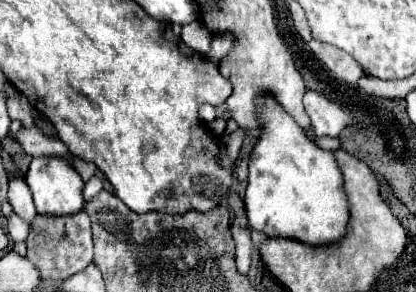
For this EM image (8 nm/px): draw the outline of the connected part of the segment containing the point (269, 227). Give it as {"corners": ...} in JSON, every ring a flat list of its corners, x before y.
{"corners":[[264,93,256,99,256,109,262,109,262,119,258,119,260,135,250,153,250,179,244,195,248,227,262,231,264,235,280,235,300,239,310,245,324,245,340,239,348,223,348,203,342,189,342,175,336,165,332,151,320,149,306,129,302,129,284,107,276,105,270,93]]}

